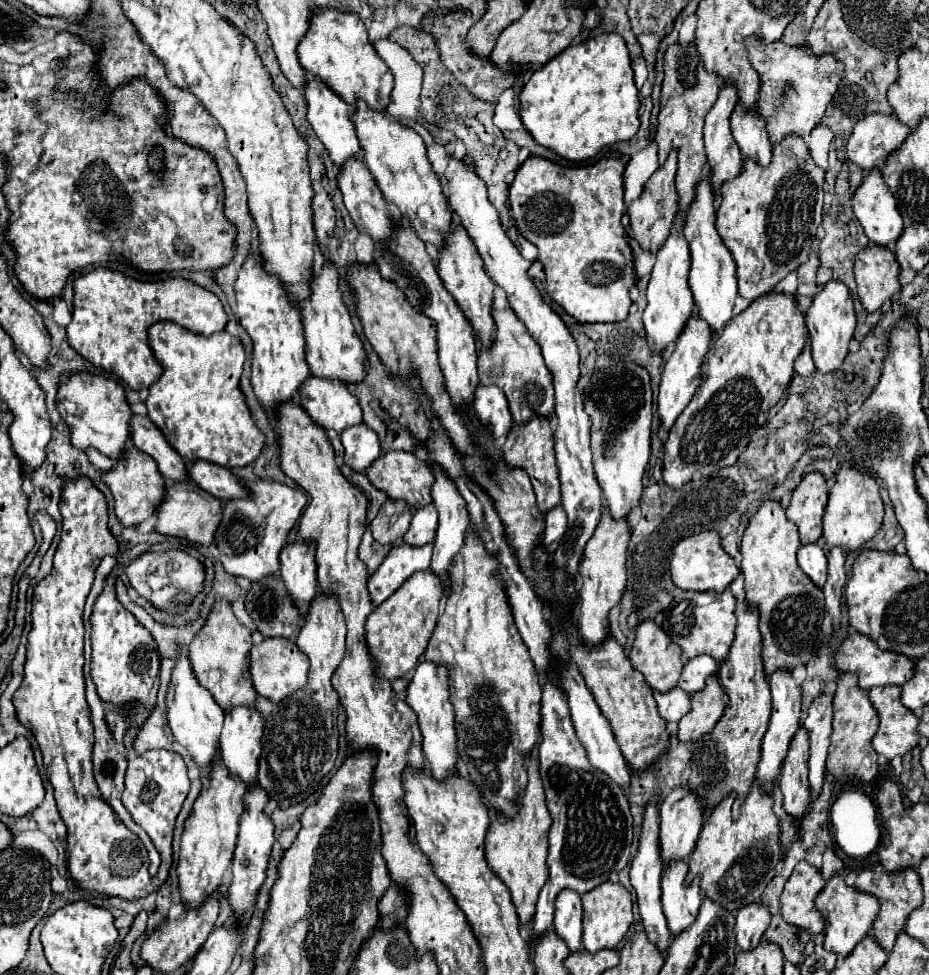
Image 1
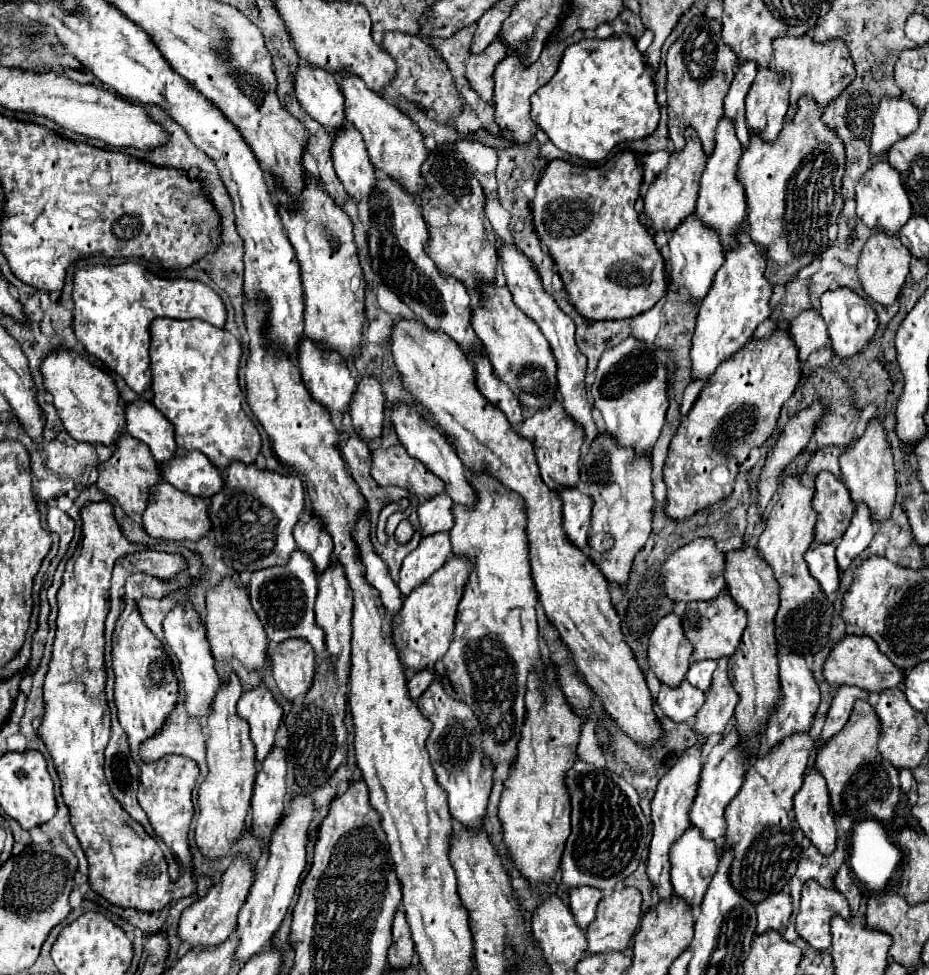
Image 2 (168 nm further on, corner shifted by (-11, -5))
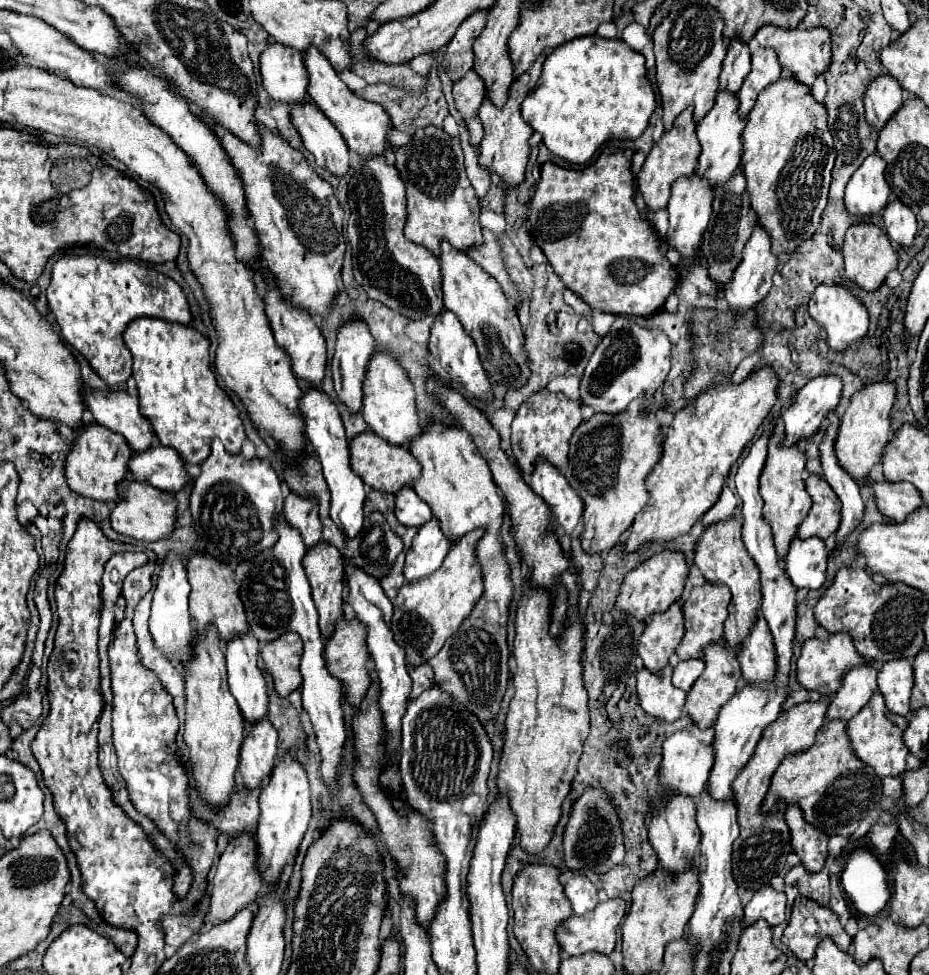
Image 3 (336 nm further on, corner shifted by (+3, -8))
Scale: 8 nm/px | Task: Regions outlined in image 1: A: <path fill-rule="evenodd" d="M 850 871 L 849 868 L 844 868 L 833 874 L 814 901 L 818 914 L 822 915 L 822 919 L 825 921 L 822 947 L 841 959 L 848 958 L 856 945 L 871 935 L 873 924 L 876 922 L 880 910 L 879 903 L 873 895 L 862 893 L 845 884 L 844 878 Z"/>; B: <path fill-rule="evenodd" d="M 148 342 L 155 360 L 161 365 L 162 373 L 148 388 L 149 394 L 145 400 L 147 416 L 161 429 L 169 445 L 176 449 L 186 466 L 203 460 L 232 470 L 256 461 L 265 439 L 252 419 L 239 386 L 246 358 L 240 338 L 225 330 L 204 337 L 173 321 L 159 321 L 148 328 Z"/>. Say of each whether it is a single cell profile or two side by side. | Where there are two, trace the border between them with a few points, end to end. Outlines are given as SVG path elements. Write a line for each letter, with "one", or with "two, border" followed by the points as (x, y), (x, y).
A: one
B: one

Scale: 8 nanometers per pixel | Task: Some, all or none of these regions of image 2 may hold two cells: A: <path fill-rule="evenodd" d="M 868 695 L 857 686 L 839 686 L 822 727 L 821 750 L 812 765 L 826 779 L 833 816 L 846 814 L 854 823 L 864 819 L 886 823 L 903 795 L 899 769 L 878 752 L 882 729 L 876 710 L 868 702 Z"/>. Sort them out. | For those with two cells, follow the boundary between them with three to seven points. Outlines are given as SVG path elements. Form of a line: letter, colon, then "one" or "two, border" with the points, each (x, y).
A: two, border (867, 699), (859, 698), (853, 704), (845, 724), (826, 743), (821, 745)

